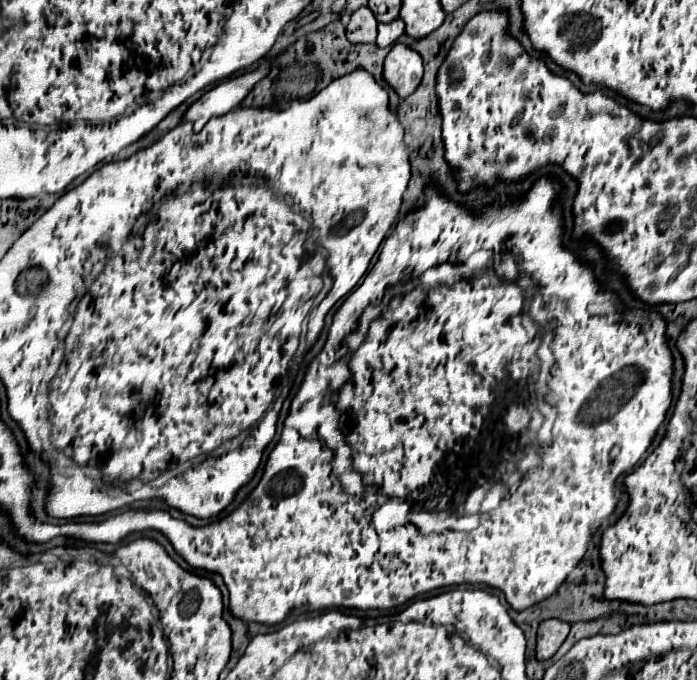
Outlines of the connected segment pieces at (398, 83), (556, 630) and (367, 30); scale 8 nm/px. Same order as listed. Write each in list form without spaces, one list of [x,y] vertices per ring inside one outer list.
[[[394,44],[384,62],[384,80],[400,98],[410,96],[422,80],[422,58],[406,44]]]
[[[550,618],[550,620],[544,620],[538,628],[538,642],[536,642],[536,658],[538,660],[548,660],[552,658],[558,648],[562,646],[562,642],[566,640],[570,632],[570,624],[562,622],[562,620],[556,620],[556,618]]]
[[[368,6],[358,8],[352,18],[350,24],[346,28],[346,36],[352,44],[360,44],[360,42],[374,42],[376,40],[376,18],[374,14],[368,10]]]

